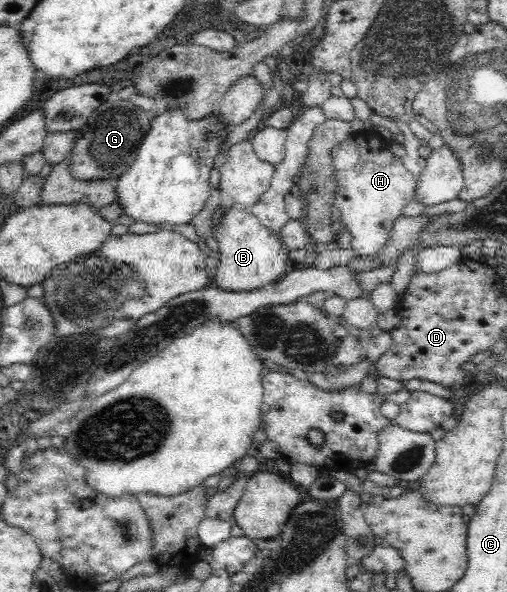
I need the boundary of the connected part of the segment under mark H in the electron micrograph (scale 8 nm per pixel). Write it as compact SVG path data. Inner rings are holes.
M365 131L353 133L346 139L340 140L329 151L329 162L332 164L332 178L334 178L334 189L329 203L331 211L340 211L341 222L346 231L350 233L351 247L360 256L373 257L375 253L384 247L384 242L392 229L394 222L402 215L402 209L407 203L412 203L415 198L415 179L408 172L402 158L390 152L391 141L386 133Z

